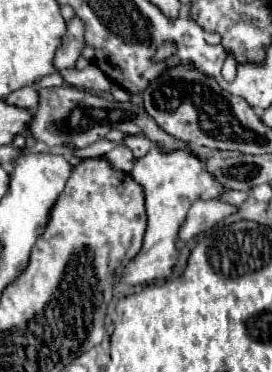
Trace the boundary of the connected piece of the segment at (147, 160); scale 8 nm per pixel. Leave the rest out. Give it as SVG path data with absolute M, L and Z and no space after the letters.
M152 146L150 152L144 158L138 158L134 162L134 168L130 176L144 188L146 194L146 212L148 212L148 228L144 234L142 250L124 266L120 282L138 286L138 284L150 284L154 280L162 280L172 272L172 266L176 264L178 248L176 248L176 236L178 226L182 226L182 218L186 218L186 210L192 206L194 200L212 200L222 194L222 186L202 170L202 162L194 158L188 150L176 150L174 154L162 154L158 146Z

